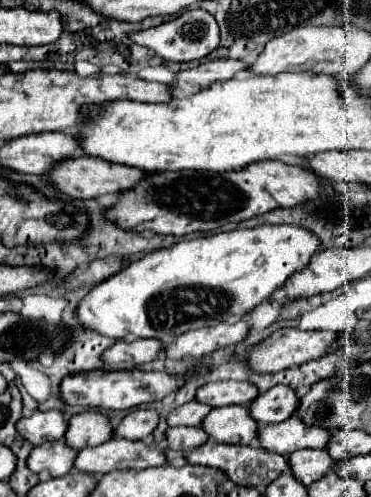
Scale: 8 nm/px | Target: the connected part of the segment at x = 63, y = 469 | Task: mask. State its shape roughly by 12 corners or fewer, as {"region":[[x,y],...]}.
{"region":[[63,441],[43,443],[29,453],[37,475],[61,477],[73,469],[77,451]]}

